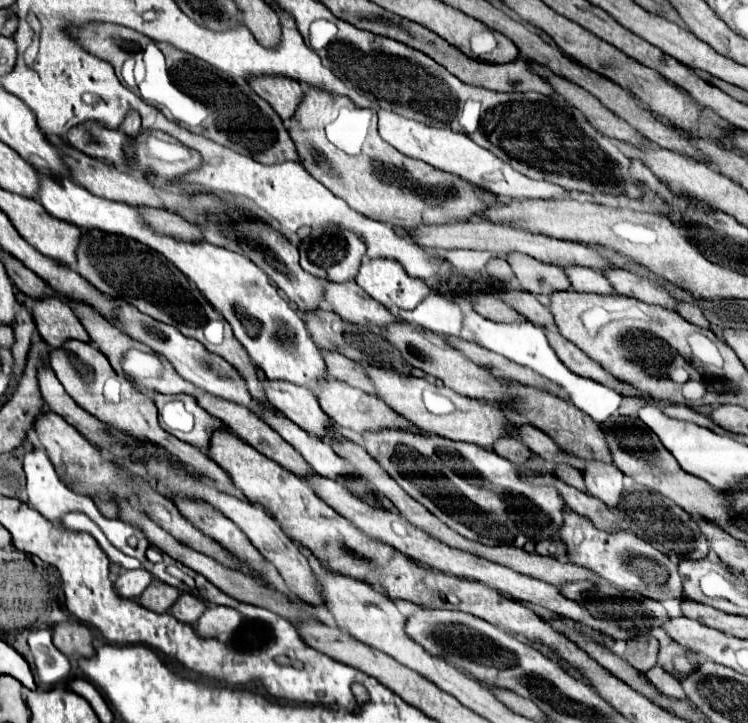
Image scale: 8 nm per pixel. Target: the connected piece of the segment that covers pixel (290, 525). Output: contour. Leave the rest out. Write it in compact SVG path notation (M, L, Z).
M222 432L222 436L214 436L214 452L210 452L210 458L216 460L234 480L234 486L254 504L262 504L276 520L280 522L282 530L302 546L310 548L320 560L330 560L332 568L344 572L350 566L350 558L344 554L344 548L350 550L372 550L372 544L364 534L360 534L348 520L344 520L338 512L334 512L328 504L324 504L314 490L300 480L300 476L294 476L290 470L282 468L274 460L260 454L256 448L240 440L238 436L230 436Z

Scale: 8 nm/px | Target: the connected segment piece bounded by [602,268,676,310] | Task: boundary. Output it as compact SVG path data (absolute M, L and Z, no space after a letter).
M608 268L602 274L606 276L606 280L612 284L612 288L618 294L626 294L626 296L630 294L638 300L648 302L648 304L658 304L668 310L674 310L676 300L664 288L658 288L652 280L632 274L628 270L620 270L620 268Z

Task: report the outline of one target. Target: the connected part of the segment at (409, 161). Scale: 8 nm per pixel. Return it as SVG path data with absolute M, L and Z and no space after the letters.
M308 86L286 128L296 144L302 166L356 212L390 226L416 230L418 226L442 226L470 220L472 216L490 208L490 204L498 202L498 196L482 190L480 186L474 186L456 174L432 168L422 160L402 156L394 148L390 150L392 154L388 154L388 148L376 152L376 168L368 154L350 156L336 148L326 138L324 128L328 122L332 122L332 116L338 114L340 106L354 108L352 100L346 96L334 96L322 88Z

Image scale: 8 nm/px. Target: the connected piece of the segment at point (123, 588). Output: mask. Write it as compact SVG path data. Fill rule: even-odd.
M138 568L138 570L126 570L120 574L120 578L114 582L118 588L118 594L130 600L138 600L142 596L142 592L148 588L148 584L152 582L152 574L146 568Z

